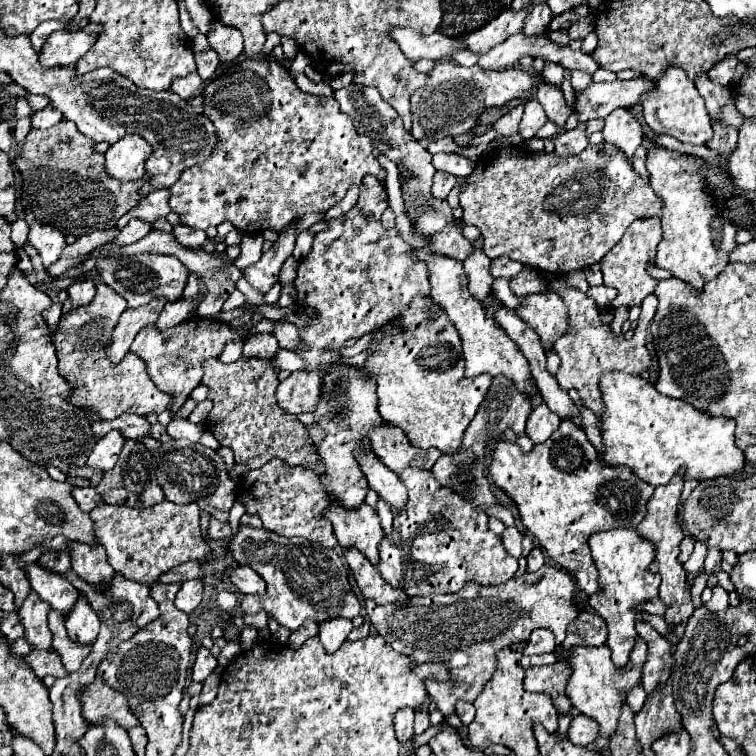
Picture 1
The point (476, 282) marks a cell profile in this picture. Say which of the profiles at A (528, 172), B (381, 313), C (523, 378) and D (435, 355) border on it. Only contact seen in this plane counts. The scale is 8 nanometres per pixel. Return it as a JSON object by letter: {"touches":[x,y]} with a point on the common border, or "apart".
{"A":{"touches":[484,250]},"B":"apart","C":{"touches":[468,282]},"D":"apart"}

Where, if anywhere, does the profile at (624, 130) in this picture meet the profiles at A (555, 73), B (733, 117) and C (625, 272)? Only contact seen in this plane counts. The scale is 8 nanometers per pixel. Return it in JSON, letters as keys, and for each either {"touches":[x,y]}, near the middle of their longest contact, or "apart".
{"A":"apart","B":"apart","C":"apart"}

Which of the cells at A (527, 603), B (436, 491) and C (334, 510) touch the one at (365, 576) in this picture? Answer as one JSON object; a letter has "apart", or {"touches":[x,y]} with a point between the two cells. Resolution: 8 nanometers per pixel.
{"A":{"touches":[387,603]},"B":{"touches":[390,584]},"C":{"touches":[363,554]}}

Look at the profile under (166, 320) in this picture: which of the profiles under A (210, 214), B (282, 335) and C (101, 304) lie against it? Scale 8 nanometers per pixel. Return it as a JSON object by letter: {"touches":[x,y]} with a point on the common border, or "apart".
{"A":"apart","B":"apart","C":"apart"}

